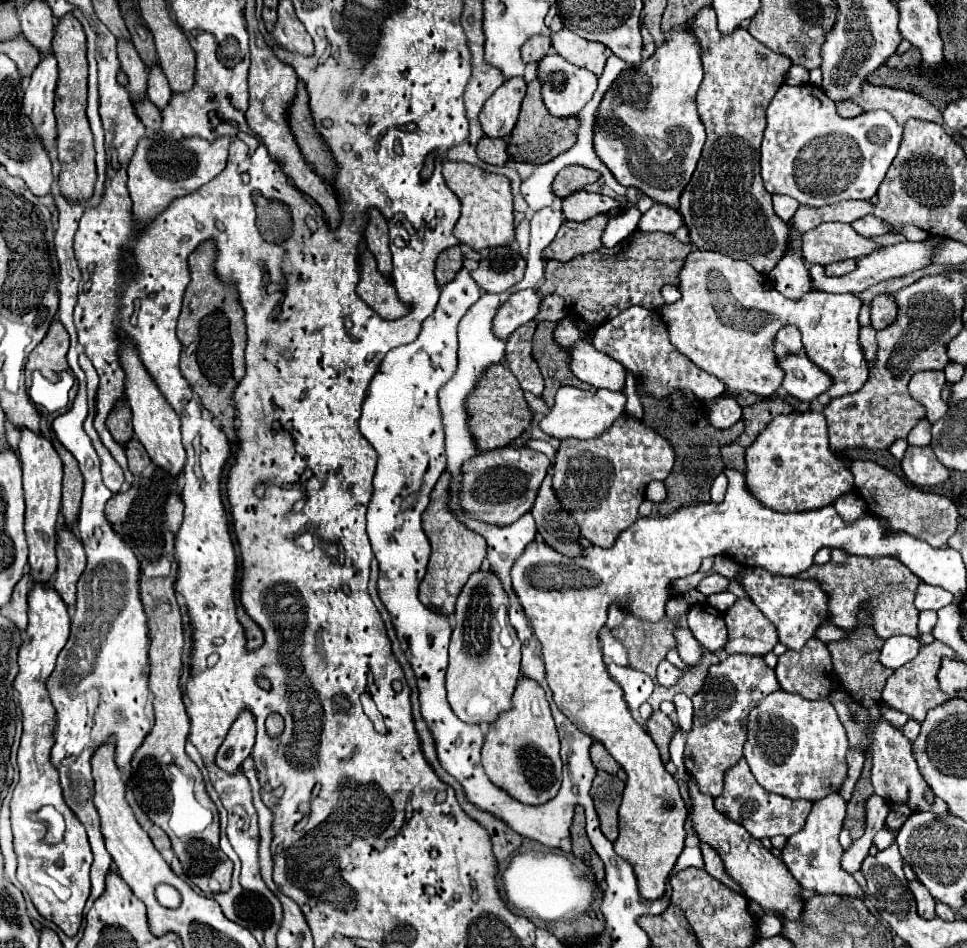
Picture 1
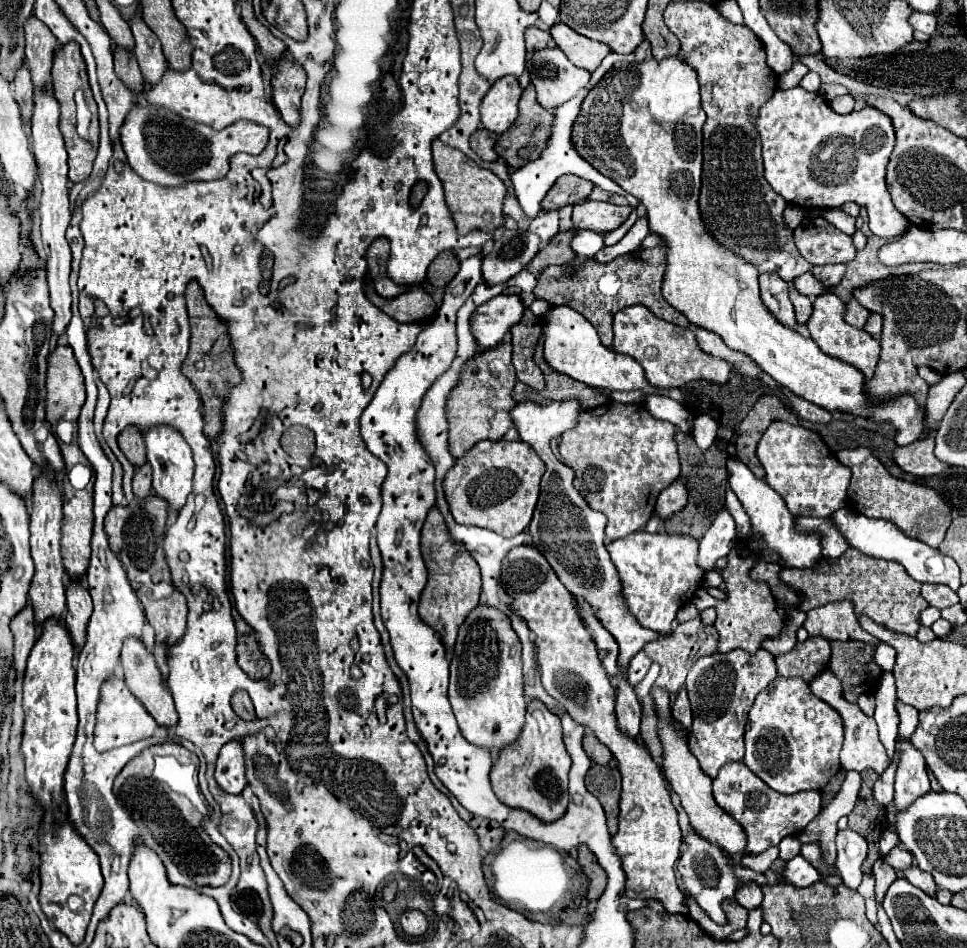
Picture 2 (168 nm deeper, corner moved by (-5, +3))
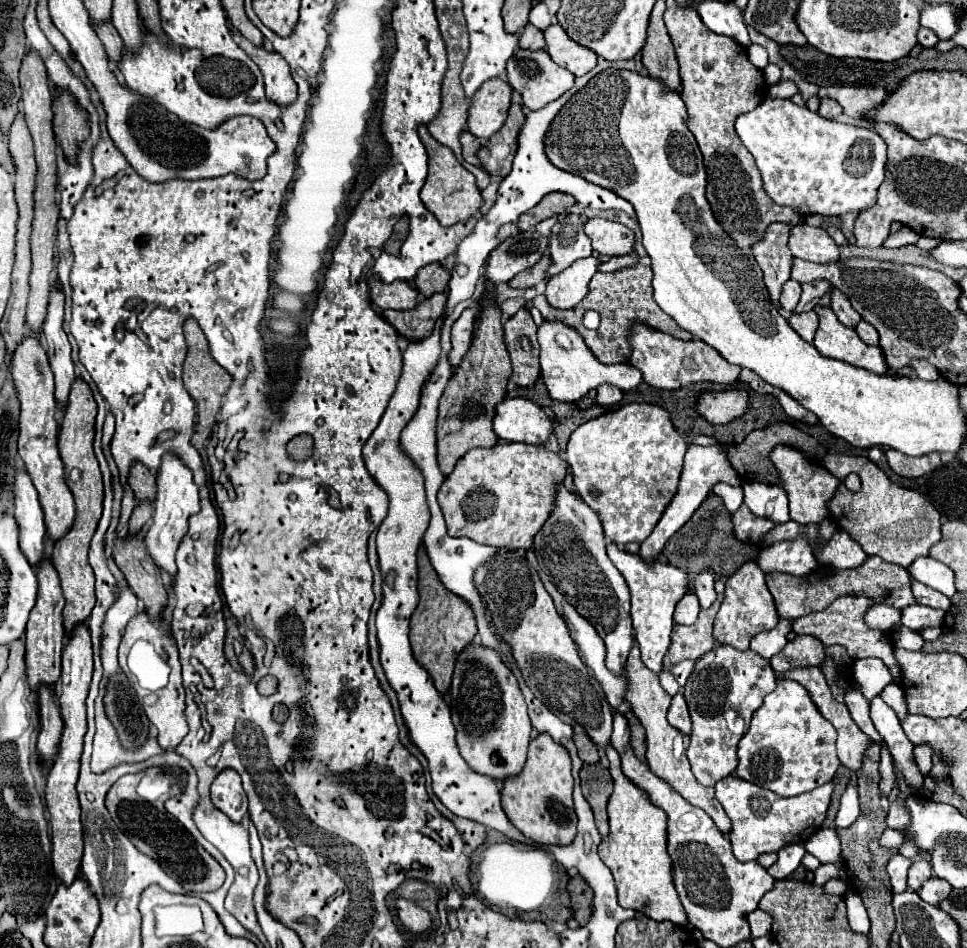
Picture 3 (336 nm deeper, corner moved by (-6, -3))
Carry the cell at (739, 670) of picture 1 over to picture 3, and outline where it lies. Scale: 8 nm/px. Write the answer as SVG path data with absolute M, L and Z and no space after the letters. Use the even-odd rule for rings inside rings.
M718 644L696 660L692 674L684 686L684 696L692 716L688 760L696 780L704 786L714 786L724 776L736 770L736 744L746 734L752 714L762 706L764 696L776 688L776 674L766 658L752 650L736 650L728 644Z

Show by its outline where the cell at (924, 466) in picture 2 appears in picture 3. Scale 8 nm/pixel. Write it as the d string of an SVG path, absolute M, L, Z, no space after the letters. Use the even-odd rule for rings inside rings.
M886 450L886 460L888 460L888 466L898 476L908 476L908 478L924 476L924 474L928 474L940 466L940 454L938 452L910 458L898 450Z

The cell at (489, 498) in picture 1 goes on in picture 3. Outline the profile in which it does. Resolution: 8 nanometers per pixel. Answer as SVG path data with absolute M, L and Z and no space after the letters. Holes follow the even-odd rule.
M512 442L512 444L496 444L492 448L474 448L470 450L454 468L450 476L446 476L440 492L438 504L446 514L446 526L450 536L464 536L476 540L478 544L488 544L494 548L510 548L510 550L530 550L534 546L534 536L542 528L542 524L550 518L554 510L554 496L558 484L564 482L568 470L568 462L564 456L546 450L544 446Z

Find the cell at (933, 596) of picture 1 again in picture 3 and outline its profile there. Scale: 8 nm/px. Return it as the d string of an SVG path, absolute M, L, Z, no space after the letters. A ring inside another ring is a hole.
M912 580L912 592L914 592L914 598L916 598L918 604L930 606L930 608L940 608L940 610L950 608L950 598L948 596L942 596L942 592L932 590L930 586L918 584L916 580Z

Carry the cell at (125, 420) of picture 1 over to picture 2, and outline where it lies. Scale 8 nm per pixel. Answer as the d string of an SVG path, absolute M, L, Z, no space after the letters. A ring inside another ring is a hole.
M127 426L127 428L119 434L117 440L119 440L121 452L127 456L127 460L129 460L135 468L141 466L141 462L147 462L141 430L137 430L135 426Z

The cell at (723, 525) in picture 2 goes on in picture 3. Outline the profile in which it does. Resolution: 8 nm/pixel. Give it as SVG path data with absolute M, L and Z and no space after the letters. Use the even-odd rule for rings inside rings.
M704 570L700 574L694 576L694 584L696 584L696 596L700 600L702 608L710 608L712 602L716 600L716 592L714 592L714 574L710 570Z

